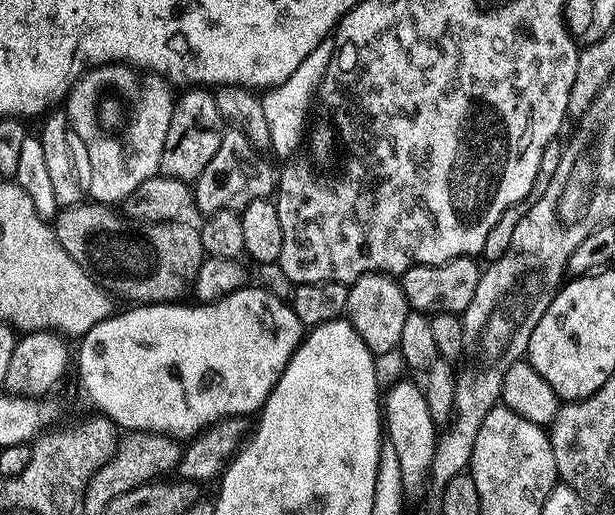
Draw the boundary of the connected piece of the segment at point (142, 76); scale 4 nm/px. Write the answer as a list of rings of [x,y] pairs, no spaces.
[[[101,64],[98,68],[90,68],[88,72],[83,73],[78,80],[71,86],[71,91],[65,100],[65,111],[69,121],[70,131],[73,133],[74,139],[83,143],[83,152],[87,155],[87,176],[85,175],[85,188],[89,193],[92,201],[109,204],[112,206],[126,201],[129,194],[133,194],[133,190],[137,190],[137,186],[141,186],[141,182],[145,182],[145,178],[156,175],[159,172],[159,163],[161,162],[161,150],[165,146],[165,134],[169,134],[169,126],[173,118],[173,110],[177,99],[176,93],[173,91],[172,85],[164,80],[161,76],[156,76],[154,72],[140,70],[129,64]]]

